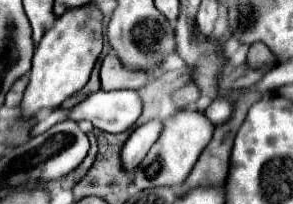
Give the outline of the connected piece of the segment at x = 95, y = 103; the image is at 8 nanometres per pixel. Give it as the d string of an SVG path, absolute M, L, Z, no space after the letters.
M97 91L69 109L67 119L89 119L97 129L107 133L127 131L141 115L137 91Z

